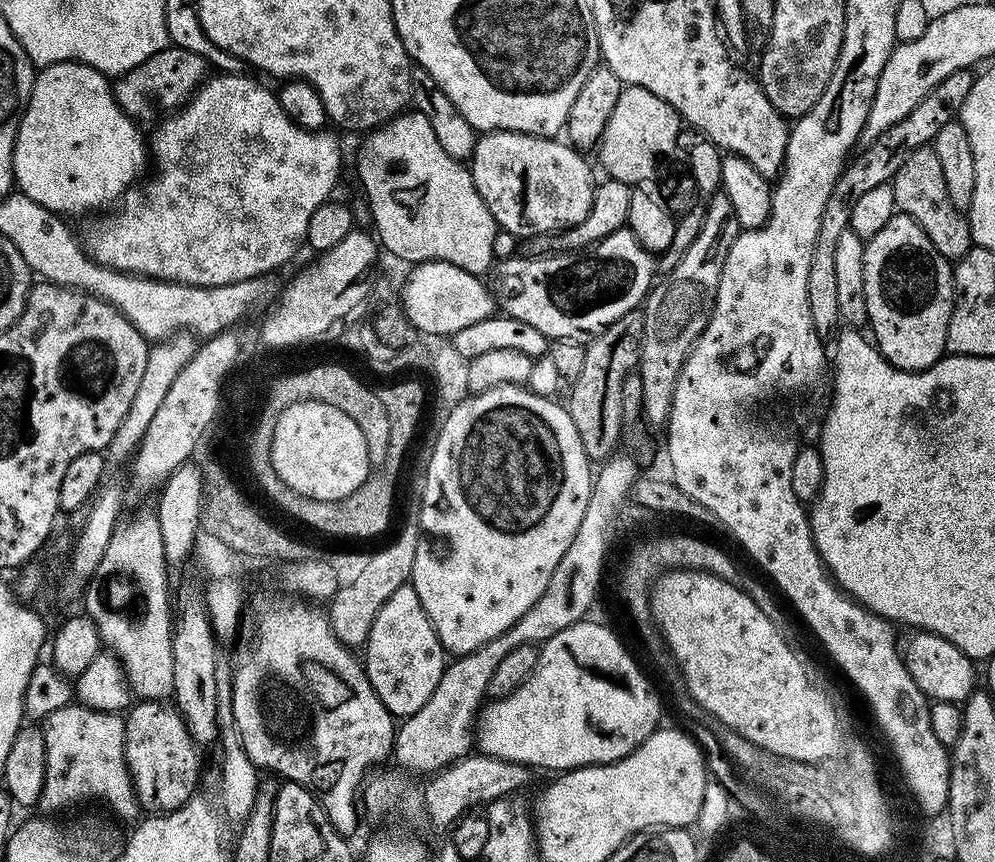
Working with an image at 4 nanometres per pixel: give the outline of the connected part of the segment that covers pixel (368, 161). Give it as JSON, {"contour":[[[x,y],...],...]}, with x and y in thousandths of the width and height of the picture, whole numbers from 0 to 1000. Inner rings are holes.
{"contour":[[[407,128],[402,133],[397,135],[396,138],[383,144],[381,148],[374,150],[373,153],[365,159],[365,162],[366,168],[362,172],[362,182],[358,186],[358,200],[362,203],[362,213],[366,217],[367,225],[370,226],[370,241],[374,245],[375,262],[373,261],[373,263],[380,275],[383,289],[389,296],[391,292],[392,296],[399,297],[402,302],[411,302],[411,307],[414,309],[425,306],[428,302],[443,302],[444,304],[452,304],[469,316],[489,317],[496,306],[494,287],[497,285],[498,273],[501,273],[498,255],[492,248],[488,234],[484,234],[484,230],[474,210],[473,198],[463,187],[452,183],[452,179],[448,179],[448,174],[444,174],[444,168],[440,166],[440,159],[436,155],[436,146],[432,146],[432,140],[428,138],[428,132],[417,128]]]}

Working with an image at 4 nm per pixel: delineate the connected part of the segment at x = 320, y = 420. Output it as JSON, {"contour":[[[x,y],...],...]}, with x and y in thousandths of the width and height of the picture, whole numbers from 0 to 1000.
{"contour":[[[299,465],[283,476],[273,506],[273,538],[289,566],[317,580],[342,579],[350,557],[357,558],[361,548],[372,543],[368,508],[360,492],[344,476],[320,465]]]}

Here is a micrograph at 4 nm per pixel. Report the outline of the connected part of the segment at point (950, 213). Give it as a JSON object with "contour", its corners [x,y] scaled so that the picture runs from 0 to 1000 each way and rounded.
{"contour":[[[929,168],[917,175],[894,215],[899,229],[901,241],[908,249],[913,249],[928,262],[928,269],[948,298],[959,304],[974,291],[978,284],[976,265],[972,252],[964,246],[955,232],[940,171]]]}

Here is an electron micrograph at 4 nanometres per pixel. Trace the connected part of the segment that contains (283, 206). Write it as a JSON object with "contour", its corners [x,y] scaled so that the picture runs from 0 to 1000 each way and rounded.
{"contour":[[[213,86],[205,93],[203,101],[192,113],[191,119],[184,126],[183,132],[173,132],[168,137],[170,139],[165,139],[157,150],[154,151],[153,158],[151,153],[151,176],[157,186],[161,189],[161,200],[165,204],[161,204],[158,209],[153,209],[150,211],[146,218],[141,218],[142,216],[134,216],[125,224],[123,229],[123,238],[125,237],[125,246],[118,248],[114,255],[101,255],[97,260],[92,260],[88,265],[88,270],[82,274],[82,282],[92,300],[97,302],[99,306],[106,306],[108,311],[115,311],[118,316],[131,316],[139,320],[152,320],[154,325],[168,325],[174,329],[191,329],[199,334],[214,334],[215,332],[223,332],[224,329],[234,329],[240,325],[255,325],[258,323],[268,321],[270,318],[268,316],[273,316],[276,311],[281,311],[297,291],[301,290],[302,283],[304,284],[310,277],[310,263],[312,262],[312,248],[316,248],[316,244],[320,244],[320,239],[331,235],[334,222],[338,218],[338,208],[342,204],[342,167],[337,162],[336,159],[330,154],[330,151],[311,151],[309,148],[301,148],[297,143],[292,139],[289,133],[283,128],[281,117],[279,115],[278,108],[273,107],[269,102],[264,102],[257,93],[252,93],[249,86]]]}

